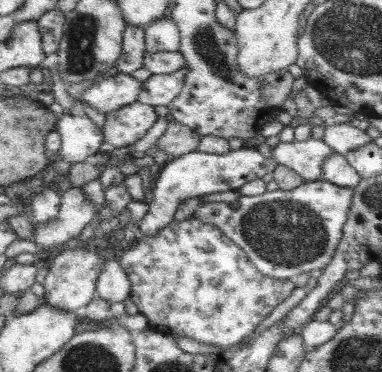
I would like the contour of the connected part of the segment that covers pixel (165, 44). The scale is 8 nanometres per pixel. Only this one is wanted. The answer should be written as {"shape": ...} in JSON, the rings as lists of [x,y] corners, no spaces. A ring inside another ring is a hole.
{"shape":[[[170,17],[150,23],[145,30],[145,53],[147,52],[178,52],[180,46],[179,31]]]}

